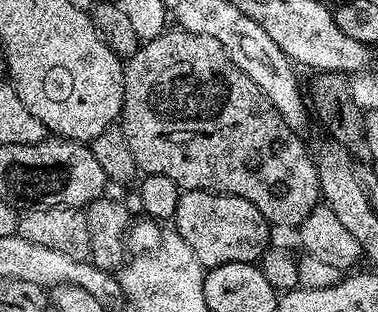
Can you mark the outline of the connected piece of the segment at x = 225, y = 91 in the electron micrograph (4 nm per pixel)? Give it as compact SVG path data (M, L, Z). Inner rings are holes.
M166 30L158 38L145 40L141 43L140 48L133 56L127 57L124 64L124 110L120 113L118 121L119 127L124 129L124 137L130 146L130 154L134 154L134 162L141 173L153 176L154 174L163 174L164 177L170 178L182 190L189 192L224 192L228 196L237 196L246 198L246 202L254 202L258 210L266 219L269 225L280 228L295 229L311 212L321 203L320 183L318 182L318 170L313 153L308 153L308 148L303 144L301 133L295 132L274 110L270 98L262 94L262 90L222 50L222 46L214 38L206 34L194 34L183 30Z

